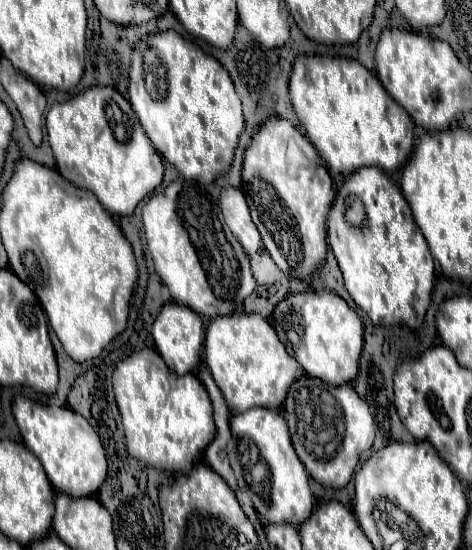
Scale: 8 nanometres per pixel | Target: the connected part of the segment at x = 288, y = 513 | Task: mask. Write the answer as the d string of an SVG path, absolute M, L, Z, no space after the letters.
M261 407L261 409L251 409L249 413L233 415L231 431L233 437L247 437L257 445L259 455L269 471L269 485L271 485L269 497L263 499L259 493L253 493L253 503L259 513L259 519L269 523L287 521L291 525L301 525L305 517L309 517L309 513L313 511L313 493L309 489L309 475L291 445L289 429L285 425L285 417L281 415L281 411Z

